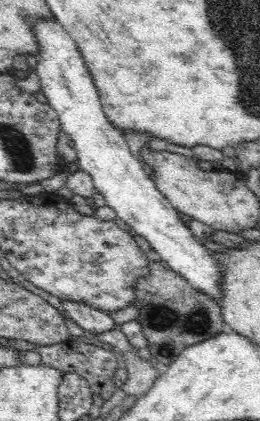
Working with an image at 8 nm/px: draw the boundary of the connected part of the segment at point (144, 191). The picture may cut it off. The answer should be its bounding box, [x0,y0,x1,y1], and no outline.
[33,18,221,302]

